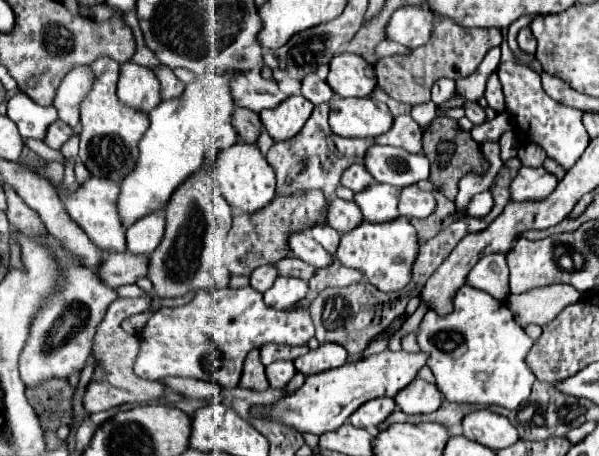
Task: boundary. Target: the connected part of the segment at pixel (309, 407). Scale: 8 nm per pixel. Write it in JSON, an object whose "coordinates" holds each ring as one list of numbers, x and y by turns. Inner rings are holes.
{"coordinates":[[382,352,362,358,358,362,348,362,342,368,330,368,330,372,318,372,314,376,306,376,306,382,296,392,286,392,282,398,274,400,268,406,252,406,252,416,266,416,268,420,282,420,282,424,290,424,290,428,298,428,298,432,324,434,342,426,348,416,362,406,364,402,378,396,394,396,398,390,410,384,416,378,416,372,426,364,426,354,422,352]]}

